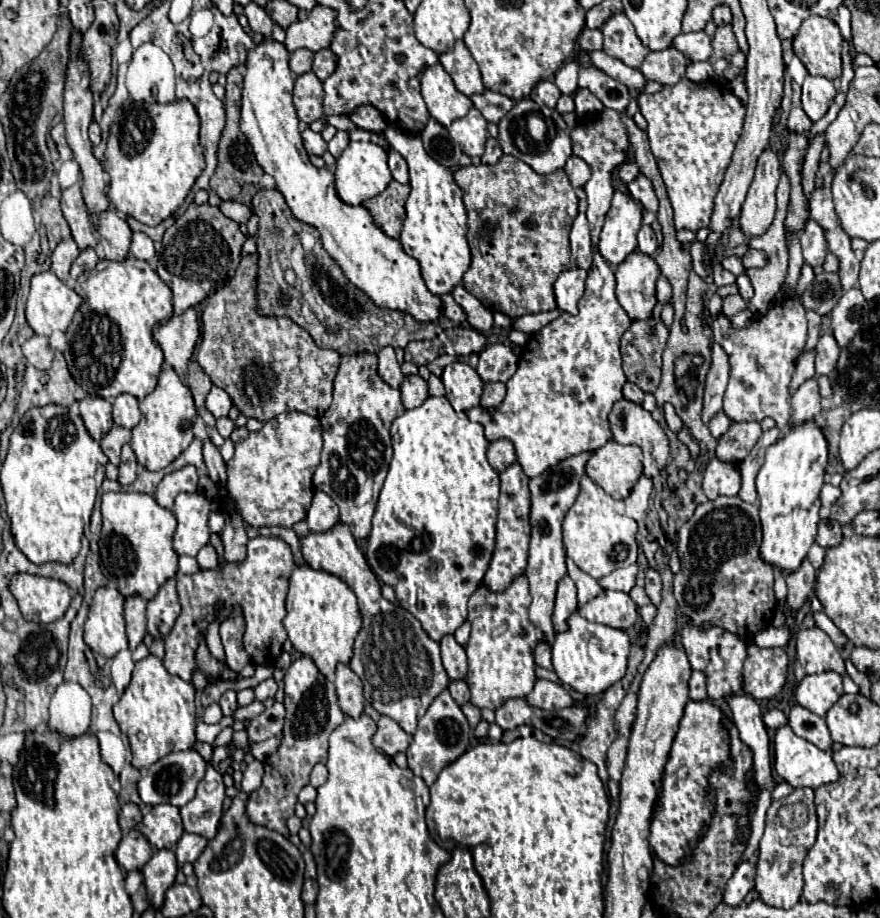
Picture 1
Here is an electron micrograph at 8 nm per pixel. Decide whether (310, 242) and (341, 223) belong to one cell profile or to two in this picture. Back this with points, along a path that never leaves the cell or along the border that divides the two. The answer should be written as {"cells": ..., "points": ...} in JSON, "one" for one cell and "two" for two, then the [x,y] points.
{"cells":"two","points":[[290,209],[296,219],[308,223],[308,225],[313,225],[320,232],[324,249],[338,262],[342,270]]}

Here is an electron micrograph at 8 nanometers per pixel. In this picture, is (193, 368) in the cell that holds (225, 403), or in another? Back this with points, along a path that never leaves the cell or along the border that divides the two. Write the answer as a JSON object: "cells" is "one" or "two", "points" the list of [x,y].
{"cells":"two","points":[[213,386],[206,397],[206,407],[217,420]]}

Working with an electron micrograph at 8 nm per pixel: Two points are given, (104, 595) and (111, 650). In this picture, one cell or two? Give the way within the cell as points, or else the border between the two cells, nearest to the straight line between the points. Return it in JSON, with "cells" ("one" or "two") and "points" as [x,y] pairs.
{"cells":"one","points":[[113,642]]}

